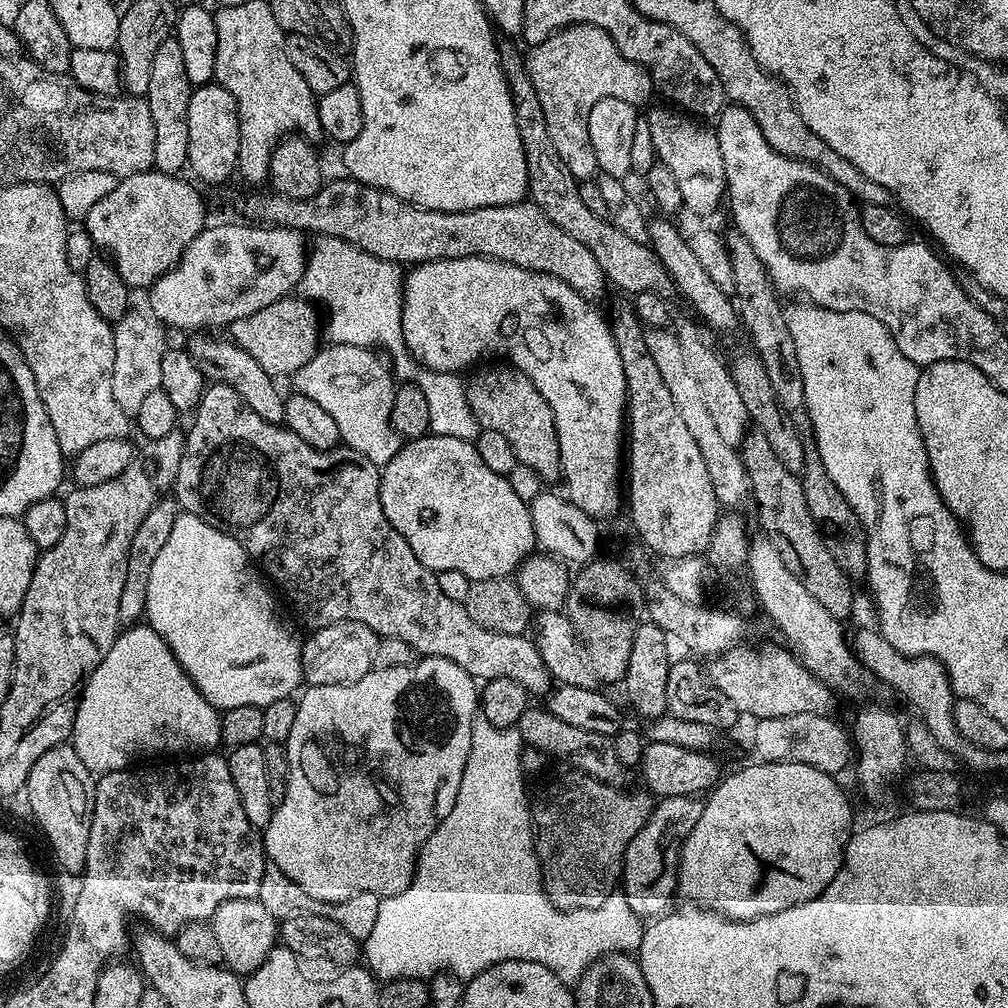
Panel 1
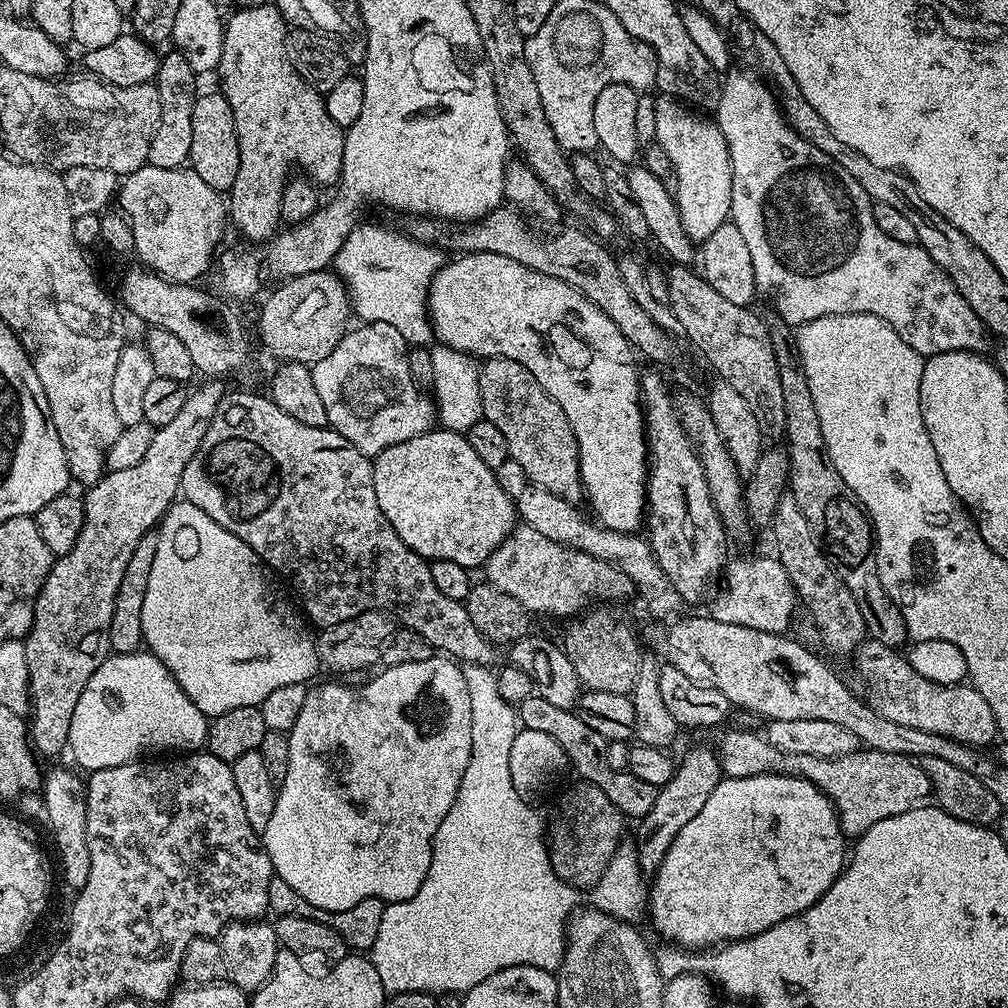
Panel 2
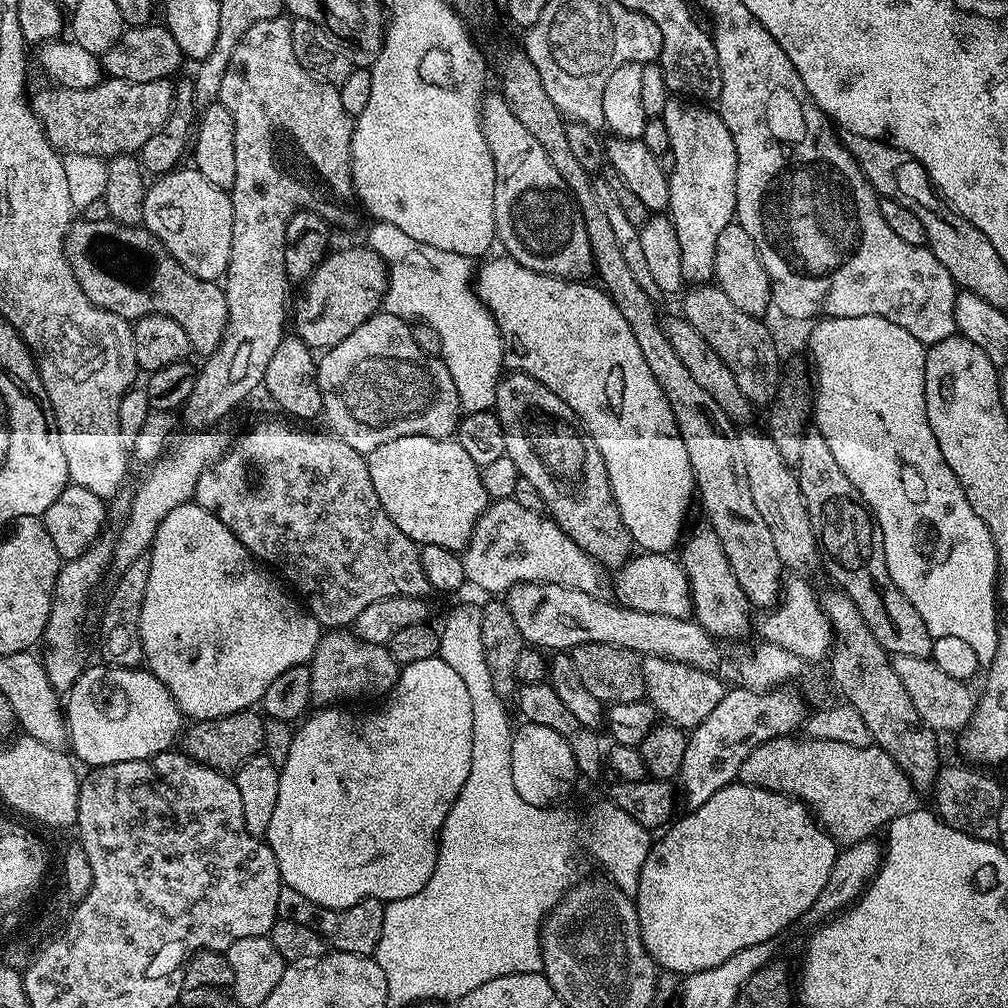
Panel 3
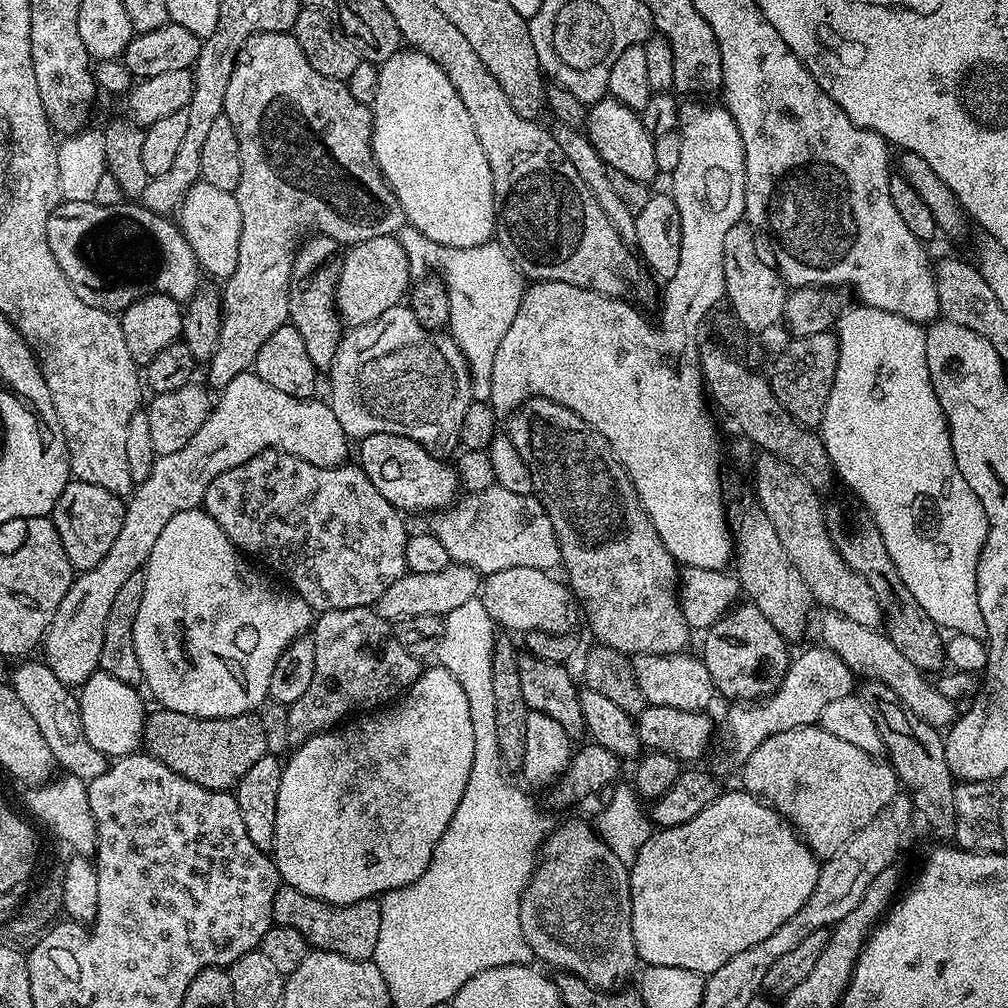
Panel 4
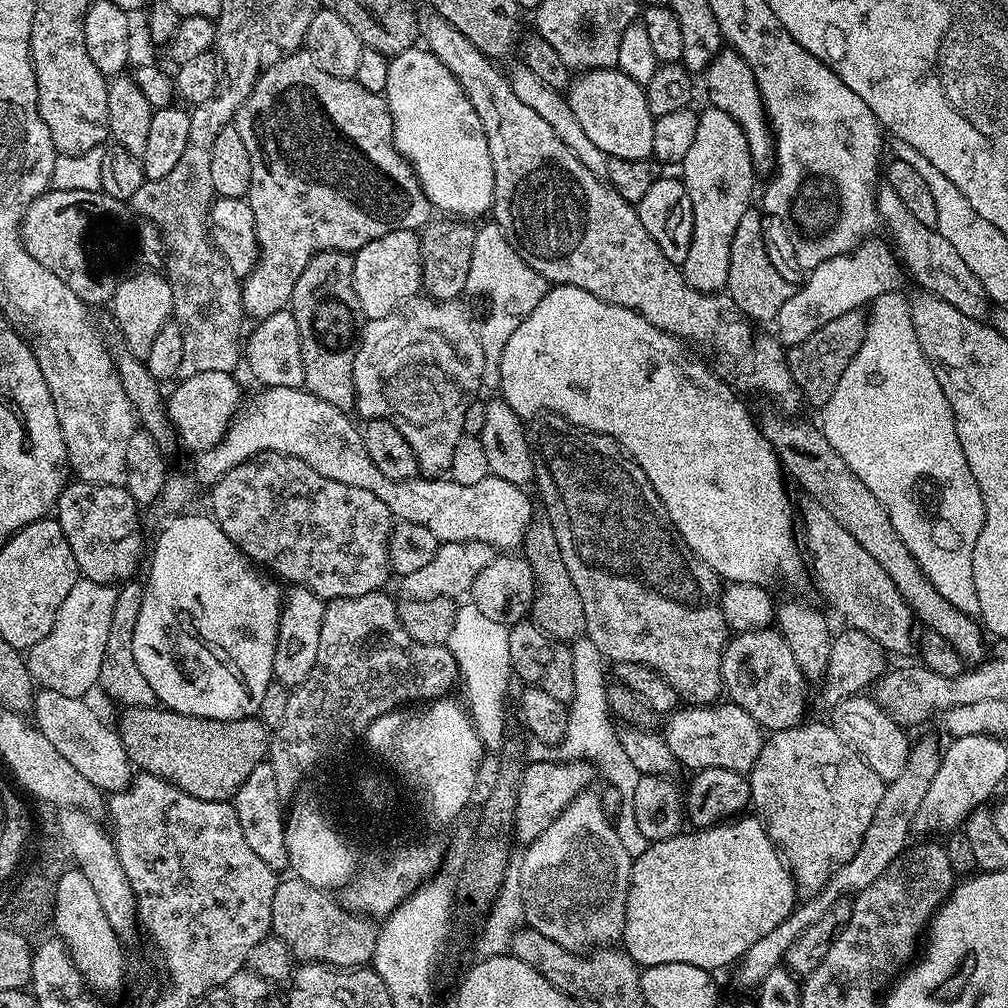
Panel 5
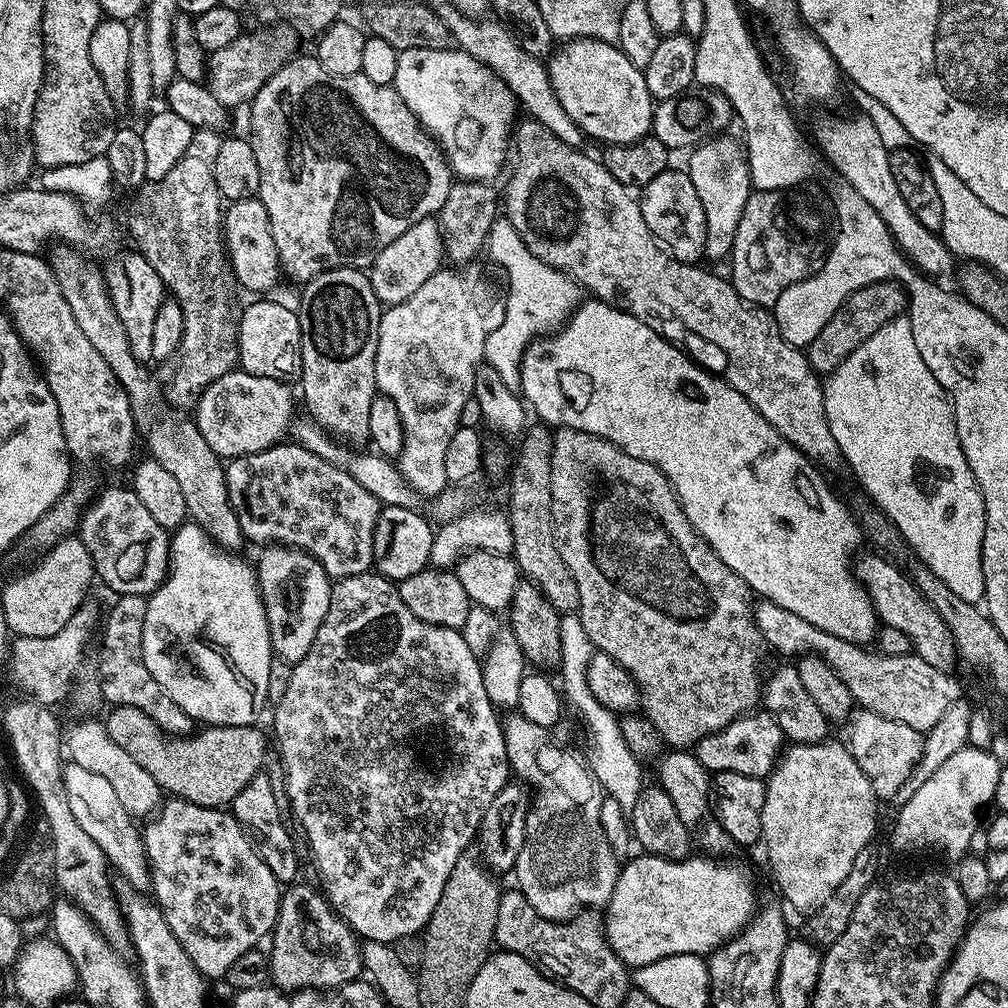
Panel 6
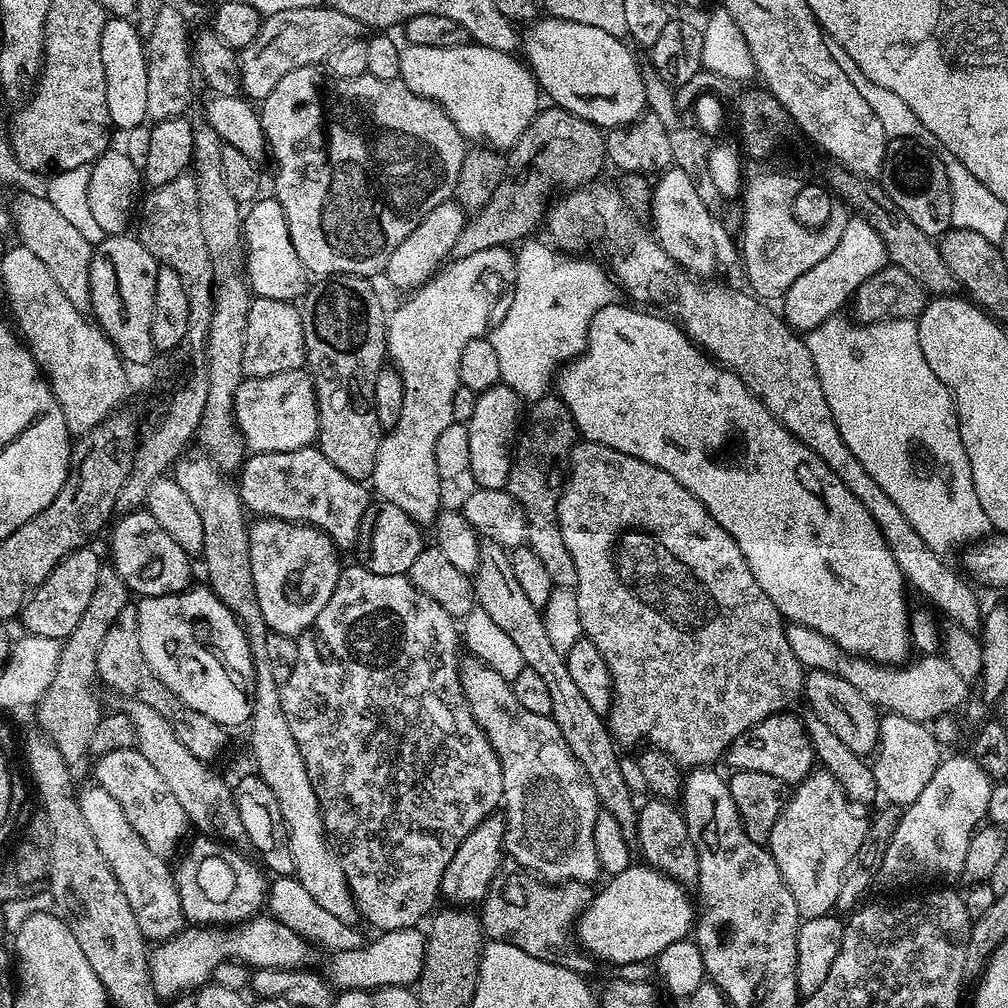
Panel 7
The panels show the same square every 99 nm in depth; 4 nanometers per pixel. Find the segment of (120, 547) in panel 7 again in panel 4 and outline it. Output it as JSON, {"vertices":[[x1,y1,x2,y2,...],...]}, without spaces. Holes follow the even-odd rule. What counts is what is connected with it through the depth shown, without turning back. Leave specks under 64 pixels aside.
{"vertices":[[73,479,66,486,66,490,62,490,50,515,58,530,58,538,62,538,66,558,70,558,73,569,93,568,98,566,98,562,102,562,102,558,106,558,106,550,114,546,118,530,122,530,124,505,125,501,110,494,110,490,102,490,102,486,94,486,78,479]]}

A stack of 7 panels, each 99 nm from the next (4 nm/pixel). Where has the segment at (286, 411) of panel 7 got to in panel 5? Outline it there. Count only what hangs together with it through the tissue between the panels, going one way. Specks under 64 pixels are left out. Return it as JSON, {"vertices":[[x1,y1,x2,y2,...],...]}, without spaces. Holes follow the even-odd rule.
{"vertices":[[206,370,202,374,185,376,167,397,168,420,176,431,179,443,185,444,192,454,210,450,226,434,241,407,240,384,232,372]]}

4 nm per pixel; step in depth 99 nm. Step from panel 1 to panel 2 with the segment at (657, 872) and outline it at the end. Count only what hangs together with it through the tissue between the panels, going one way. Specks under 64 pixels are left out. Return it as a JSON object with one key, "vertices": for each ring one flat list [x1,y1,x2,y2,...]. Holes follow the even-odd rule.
{"vertices":[[692,748,675,765,670,782,666,782,660,789,658,798,654,802,654,810,646,814,644,819,635,825,636,853,640,870,645,874,654,874,658,866,662,866,662,858,666,858,666,850,670,850,670,842,678,838,678,830,706,806,710,794,719,786,722,779,722,769,718,763,718,756,715,751,708,748]]}

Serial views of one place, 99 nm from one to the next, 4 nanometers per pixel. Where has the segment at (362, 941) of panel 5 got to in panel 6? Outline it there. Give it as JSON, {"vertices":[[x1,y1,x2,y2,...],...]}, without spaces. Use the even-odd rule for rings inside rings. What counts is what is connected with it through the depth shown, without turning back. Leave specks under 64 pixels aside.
{"vertices":[[293,882,283,889,280,897,280,909,276,926,270,933,272,952,268,956,268,974,271,983,285,994,295,994,305,990,331,990,348,984,361,975,360,960,361,941,352,927,337,916,332,905,319,891,308,884]]}

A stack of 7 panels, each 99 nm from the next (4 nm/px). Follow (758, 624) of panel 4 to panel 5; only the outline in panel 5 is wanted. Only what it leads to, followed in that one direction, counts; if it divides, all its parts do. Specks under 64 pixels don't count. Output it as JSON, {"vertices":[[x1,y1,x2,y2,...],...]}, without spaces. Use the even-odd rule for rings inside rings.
{"vertices":[[775,627,737,631,720,654,720,677,727,699,742,706,769,733,805,723,806,681,802,670,798,670,798,662,794,662,794,650,790,650,786,638]]}

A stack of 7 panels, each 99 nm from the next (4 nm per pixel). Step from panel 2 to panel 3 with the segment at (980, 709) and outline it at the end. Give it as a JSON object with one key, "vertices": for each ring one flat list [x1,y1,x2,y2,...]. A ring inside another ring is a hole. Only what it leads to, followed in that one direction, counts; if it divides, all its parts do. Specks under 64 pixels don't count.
{"vertices":[[902,654,892,656,890,661,894,674,898,676,898,682,902,682,902,686,906,688,906,694,909,695,918,718,925,726,937,734,943,732,959,734,967,728,976,709,977,697,974,692,972,696,971,690,968,689,969,685,965,681,950,678,946,670,942,670,927,656]]}

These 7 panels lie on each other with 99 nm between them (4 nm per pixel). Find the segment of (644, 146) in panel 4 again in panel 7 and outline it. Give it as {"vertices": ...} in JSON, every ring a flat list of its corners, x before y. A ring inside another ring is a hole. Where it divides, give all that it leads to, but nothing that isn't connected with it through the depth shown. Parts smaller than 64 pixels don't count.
{"vertices":[[545,15,531,21,523,29,522,52,523,48,523,59,532,75,536,77,541,93,547,99,549,96,552,99,549,101,555,107,564,108,570,114,577,115,578,118,585,119,603,130,623,128,624,125,632,124,645,115,644,72,632,57,633,49,621,37,606,34,606,30,598,30,598,26,582,26,582,22,566,22,562,18]]}

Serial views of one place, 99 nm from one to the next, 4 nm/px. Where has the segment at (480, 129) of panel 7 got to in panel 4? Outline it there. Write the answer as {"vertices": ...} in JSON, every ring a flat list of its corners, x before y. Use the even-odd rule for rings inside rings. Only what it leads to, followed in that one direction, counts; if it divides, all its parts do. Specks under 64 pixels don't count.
{"vertices":[[401,50,396,52,385,64,379,65,378,94,370,105,372,110,372,157,380,167,384,180,392,187,393,194,402,206,407,223,418,229,426,238,438,242,447,248,469,248,479,244,487,244,493,239,496,230,495,198,492,193,492,176,487,154,482,150,478,135,474,134,474,122,470,122,470,114,466,114,466,106,462,106,462,98,454,90,450,78,429,56,415,50]]}

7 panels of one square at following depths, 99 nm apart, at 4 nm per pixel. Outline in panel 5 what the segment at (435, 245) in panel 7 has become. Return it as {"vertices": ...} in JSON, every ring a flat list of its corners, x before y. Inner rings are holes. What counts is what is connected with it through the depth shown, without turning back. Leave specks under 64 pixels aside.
{"vertices":[[413,229,394,230,390,234,382,234,382,238,374,238,374,242,366,242,366,246,352,256,354,294,359,311,363,315,365,312,368,320,386,318,386,314,400,308,421,291,423,258,420,239]]}

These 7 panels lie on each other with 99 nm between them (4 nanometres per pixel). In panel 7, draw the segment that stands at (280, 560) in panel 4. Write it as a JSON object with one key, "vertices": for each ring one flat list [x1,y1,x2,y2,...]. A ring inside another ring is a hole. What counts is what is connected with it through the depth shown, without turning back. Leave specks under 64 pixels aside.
{"vertices":[[309,446,293,452,252,452,240,465,238,475,240,501,253,517,269,516,295,524,309,524,327,534,337,549,355,549,360,523,370,503,369,489,359,480,346,478,346,474,342,474,342,470,338,470,338,466,334,466,334,462,330,462,330,458,326,458,319,447]]}

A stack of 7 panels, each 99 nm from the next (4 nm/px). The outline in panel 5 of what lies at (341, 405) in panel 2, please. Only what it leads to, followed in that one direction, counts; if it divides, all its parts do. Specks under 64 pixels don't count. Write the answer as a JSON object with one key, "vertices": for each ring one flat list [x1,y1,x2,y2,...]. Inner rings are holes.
{"vertices":[[417,294,400,308,386,314,386,318,368,320,354,348,355,411,360,411,365,421,391,420,402,438,410,442,419,471,428,478,440,478,447,473,450,461,454,459,454,446,458,446,463,433,466,408,477,399,479,392,476,391,481,391,484,379,480,333,460,304,459,299,435,301,424,294]]}

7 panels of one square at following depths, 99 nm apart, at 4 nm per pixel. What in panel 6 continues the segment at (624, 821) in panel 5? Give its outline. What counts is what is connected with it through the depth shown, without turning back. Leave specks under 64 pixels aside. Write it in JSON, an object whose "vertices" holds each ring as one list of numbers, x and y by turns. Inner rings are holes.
{"vertices":[[561,615,560,633,562,634,562,654,558,669,561,680,559,683,562,685,563,699,567,703,568,700,572,703,573,710,580,715,580,720,588,731,588,744,592,747,589,752,586,752,588,769,598,778,607,795,613,796,622,805,627,805,638,798,642,787,641,761,636,759,630,746,626,746,617,713,606,710,606,706,602,706,602,702,598,702,598,698,590,694,590,686,586,686,586,666,590,666,594,649,590,642,590,634,586,634,586,626,582,626,579,615]]}

